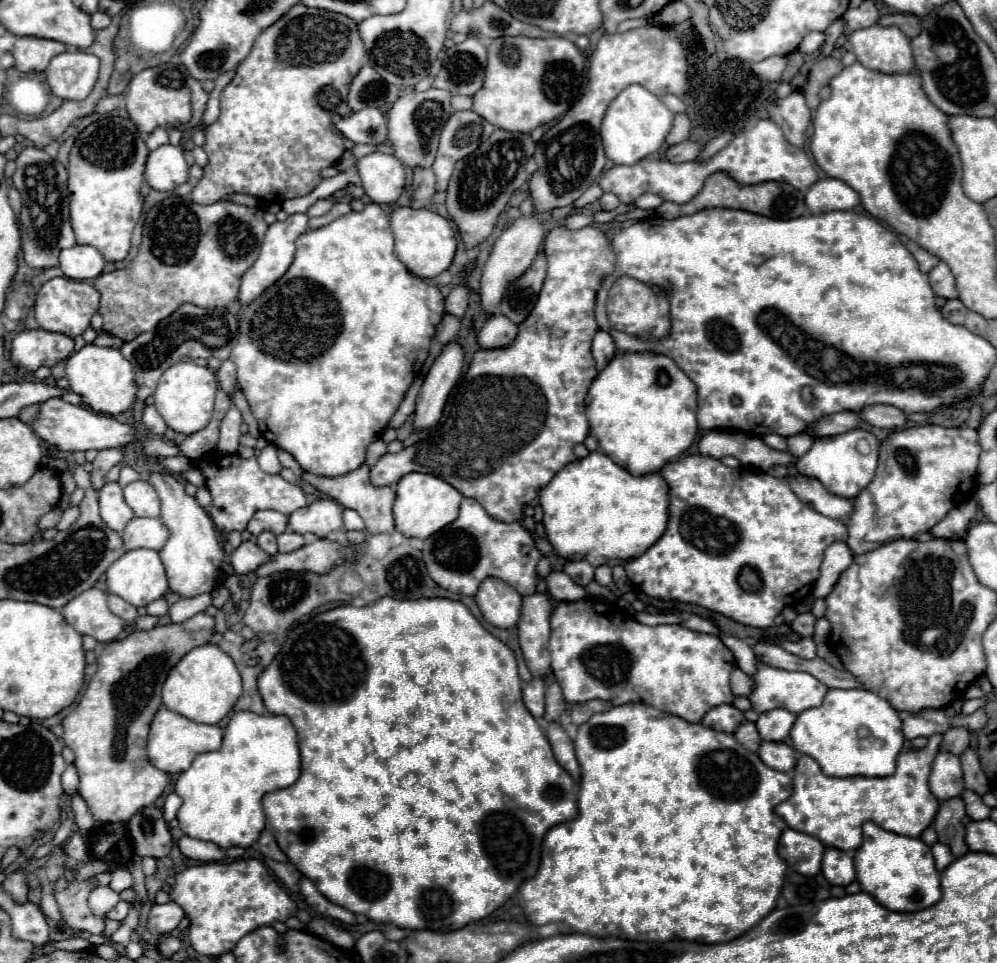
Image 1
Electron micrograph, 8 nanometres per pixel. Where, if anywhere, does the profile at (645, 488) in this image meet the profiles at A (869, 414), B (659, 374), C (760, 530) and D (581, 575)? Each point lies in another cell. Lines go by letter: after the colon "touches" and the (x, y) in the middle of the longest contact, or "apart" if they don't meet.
A: apart
B: touches (624, 467)
C: touches (667, 520)
D: touches (582, 559)

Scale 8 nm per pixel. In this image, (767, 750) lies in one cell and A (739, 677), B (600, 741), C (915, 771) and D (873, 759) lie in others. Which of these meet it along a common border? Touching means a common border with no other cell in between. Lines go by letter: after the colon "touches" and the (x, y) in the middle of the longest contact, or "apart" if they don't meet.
A: apart
B: touches (771, 767)
C: touches (795, 763)
D: touches (792, 747)

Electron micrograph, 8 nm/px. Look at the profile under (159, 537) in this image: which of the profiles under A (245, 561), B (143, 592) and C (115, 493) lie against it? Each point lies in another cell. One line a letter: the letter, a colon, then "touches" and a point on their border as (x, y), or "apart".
A: apart
B: touches (143, 548)
C: touches (127, 524)

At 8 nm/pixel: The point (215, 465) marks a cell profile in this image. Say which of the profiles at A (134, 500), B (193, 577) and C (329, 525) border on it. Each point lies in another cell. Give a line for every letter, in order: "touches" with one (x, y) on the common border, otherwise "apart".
A: apart
B: touches (213, 522)
C: touches (297, 509)

